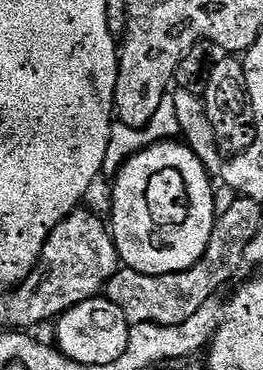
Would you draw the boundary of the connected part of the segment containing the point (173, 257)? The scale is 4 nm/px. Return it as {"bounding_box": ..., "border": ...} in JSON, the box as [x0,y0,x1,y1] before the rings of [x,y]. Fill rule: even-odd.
{"bounding_box":[109,141,217,275],"border":[[[163,141],[135,153],[119,169],[111,189],[109,228],[115,239],[120,262],[145,275],[169,275],[193,267],[205,255],[217,216],[213,207],[215,185],[201,159],[186,143]]]}

